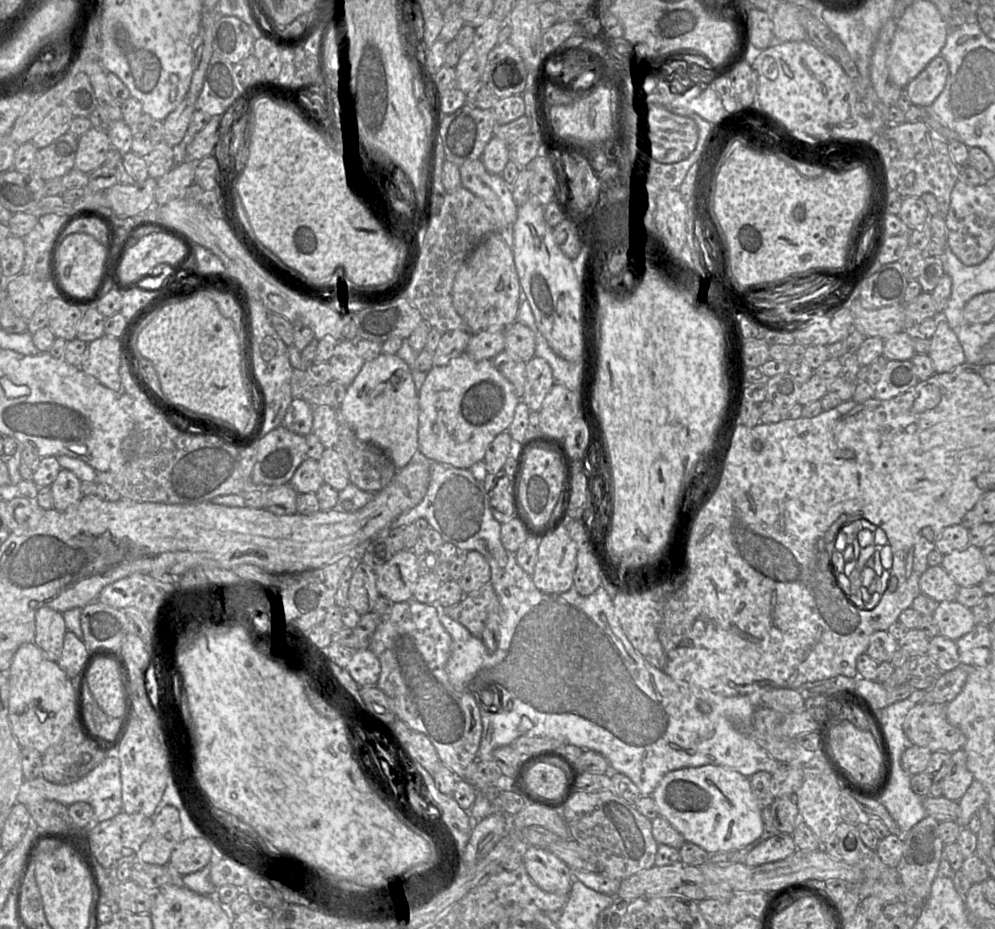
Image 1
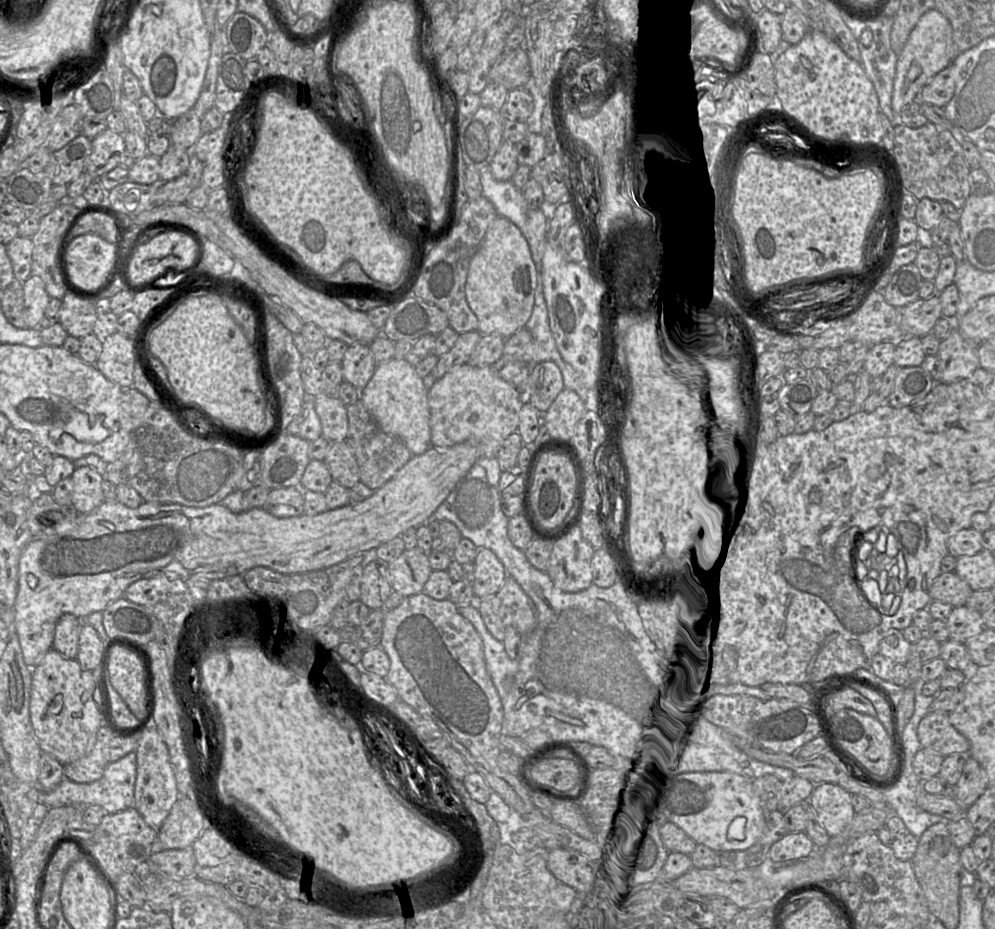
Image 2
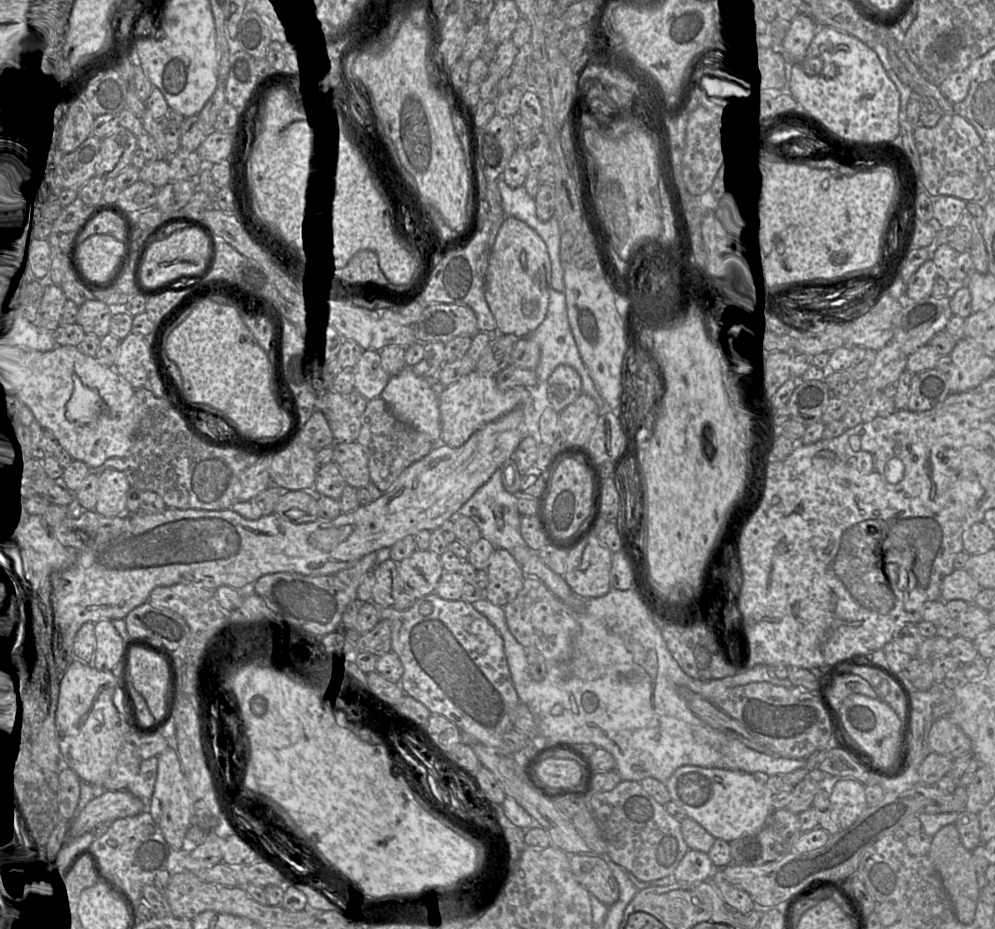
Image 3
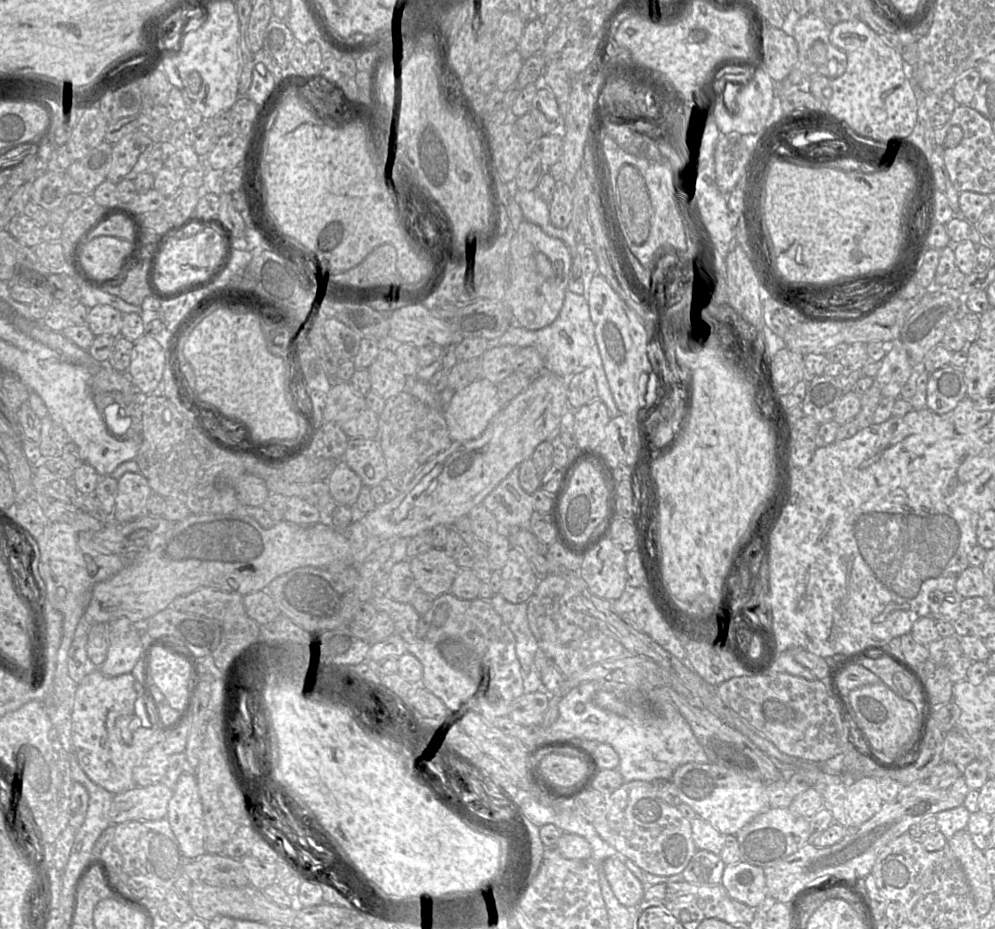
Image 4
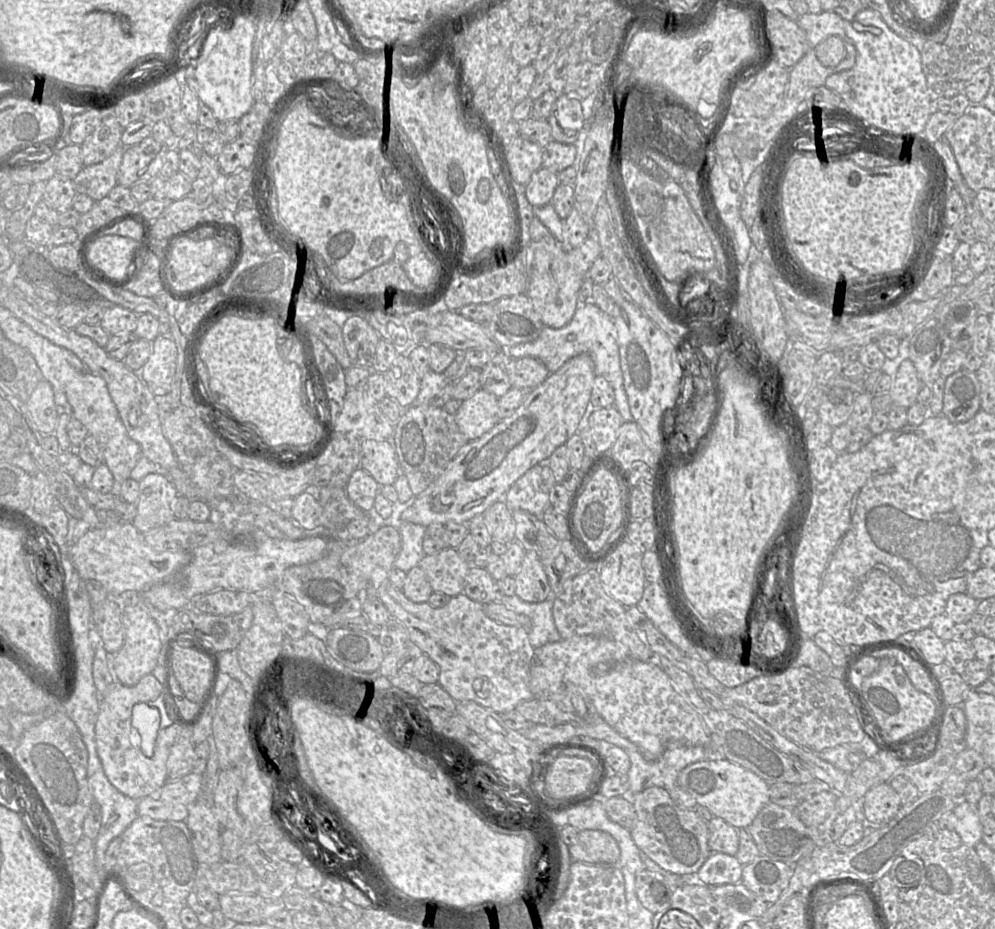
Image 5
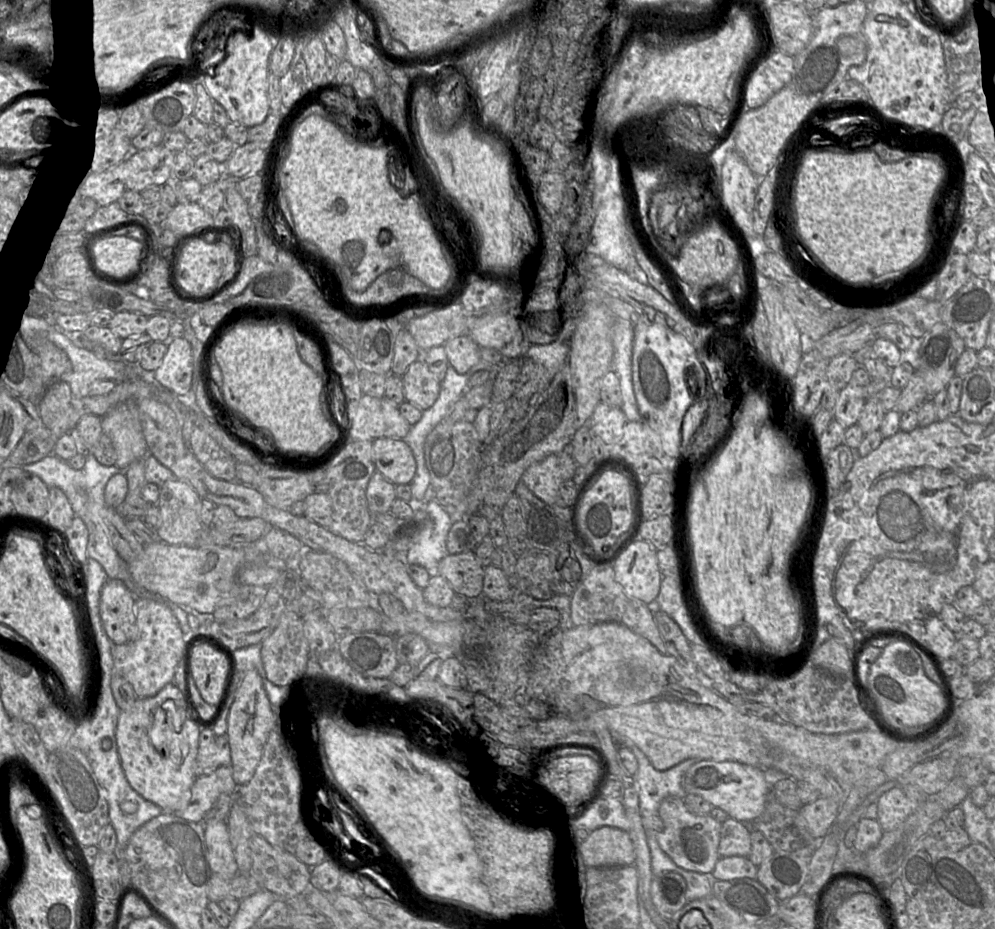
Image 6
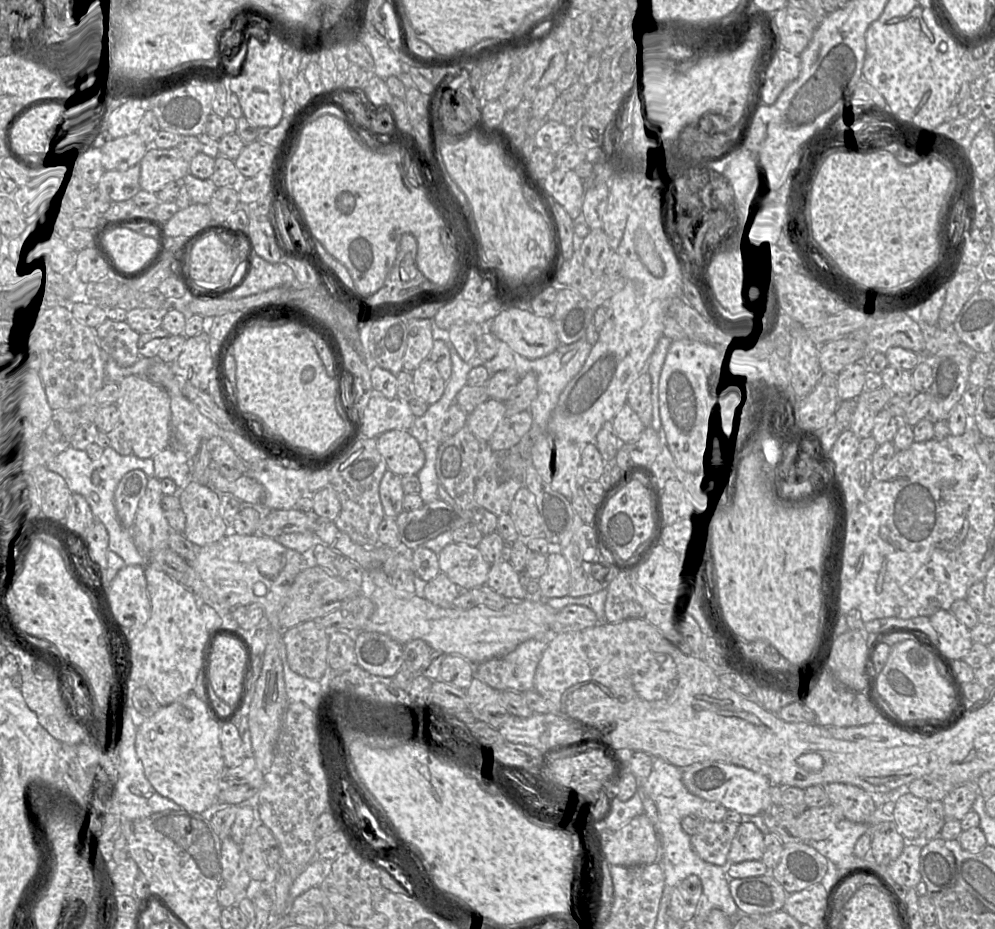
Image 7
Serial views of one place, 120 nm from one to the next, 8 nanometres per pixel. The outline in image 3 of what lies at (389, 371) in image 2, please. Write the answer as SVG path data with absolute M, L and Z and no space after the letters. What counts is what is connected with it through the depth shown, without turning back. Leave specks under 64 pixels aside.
M405 367L398 374L391 376L380 398L386 402L390 411L399 421L419 432L427 434L435 442L441 443L441 419L438 395L432 385L422 376L418 376L412 371L412 367Z

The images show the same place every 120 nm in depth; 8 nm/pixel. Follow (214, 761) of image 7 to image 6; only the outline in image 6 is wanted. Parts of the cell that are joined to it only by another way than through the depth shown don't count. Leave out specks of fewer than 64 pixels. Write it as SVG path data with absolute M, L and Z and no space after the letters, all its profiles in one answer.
M173 683L155 696L138 698L129 709L123 709L118 716L115 740L130 786L163 811L185 807L197 778L196 757L201 730L189 717L183 694Z

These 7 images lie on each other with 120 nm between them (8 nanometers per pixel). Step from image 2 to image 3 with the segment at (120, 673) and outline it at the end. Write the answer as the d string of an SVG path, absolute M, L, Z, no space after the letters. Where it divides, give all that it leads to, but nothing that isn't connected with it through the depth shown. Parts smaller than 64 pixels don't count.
M149 646L135 647L130 652L127 669L133 687L145 701L134 704L139 720L146 725L159 722L171 709L171 698L177 681L173 659Z

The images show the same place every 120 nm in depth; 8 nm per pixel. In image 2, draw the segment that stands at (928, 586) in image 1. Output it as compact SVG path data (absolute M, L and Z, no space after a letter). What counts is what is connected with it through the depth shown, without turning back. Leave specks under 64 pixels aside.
M954 571L941 572L930 588L932 600L948 603L953 607L965 605L971 592L969 584Z

